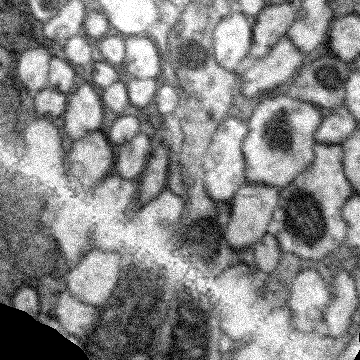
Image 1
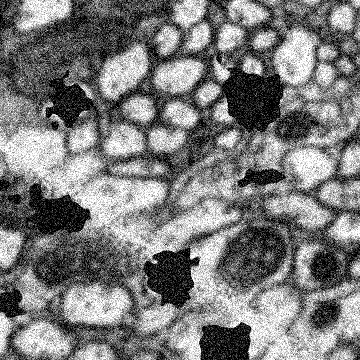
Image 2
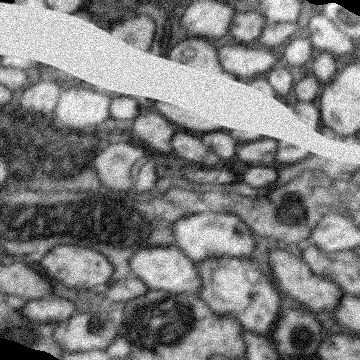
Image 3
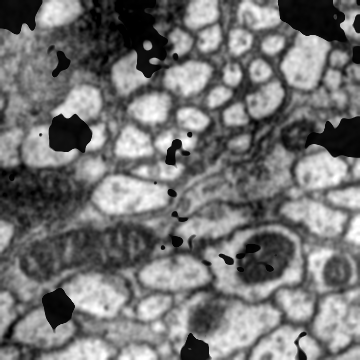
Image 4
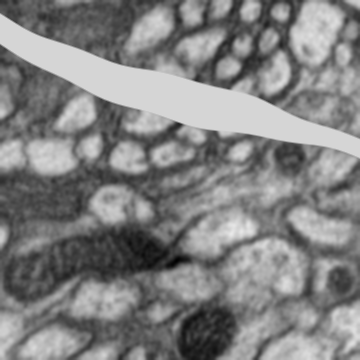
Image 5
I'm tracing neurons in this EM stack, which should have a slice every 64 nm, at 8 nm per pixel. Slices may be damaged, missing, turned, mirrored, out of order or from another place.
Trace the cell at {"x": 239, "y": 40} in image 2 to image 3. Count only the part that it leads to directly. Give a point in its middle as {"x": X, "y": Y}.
{"x": 298, "y": 52}

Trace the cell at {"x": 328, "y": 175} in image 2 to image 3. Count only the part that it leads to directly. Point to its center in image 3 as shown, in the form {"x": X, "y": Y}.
{"x": 335, "y": 234}

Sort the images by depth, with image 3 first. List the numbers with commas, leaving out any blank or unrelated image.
3, 5, 1, 4, 2

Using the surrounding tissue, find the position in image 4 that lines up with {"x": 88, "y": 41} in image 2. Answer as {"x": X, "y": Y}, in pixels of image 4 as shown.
{"x": 97, "y": 47}

